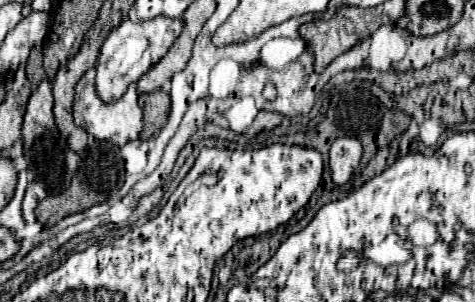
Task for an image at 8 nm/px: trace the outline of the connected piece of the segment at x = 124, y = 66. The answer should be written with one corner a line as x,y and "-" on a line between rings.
157,16
141,24
123,20
121,26
115,28
101,46
101,54
97,60
97,78
95,78
97,96
103,102
119,100
127,92
127,86
131,82
137,82
147,70
151,70
169,52
173,42
179,38
181,30
183,30
181,18

